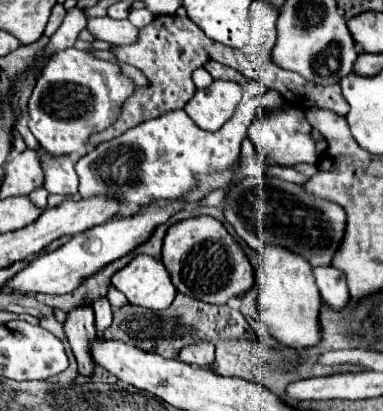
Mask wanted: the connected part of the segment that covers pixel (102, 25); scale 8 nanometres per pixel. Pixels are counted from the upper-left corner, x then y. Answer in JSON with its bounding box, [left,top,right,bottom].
[87,18,139,44]

